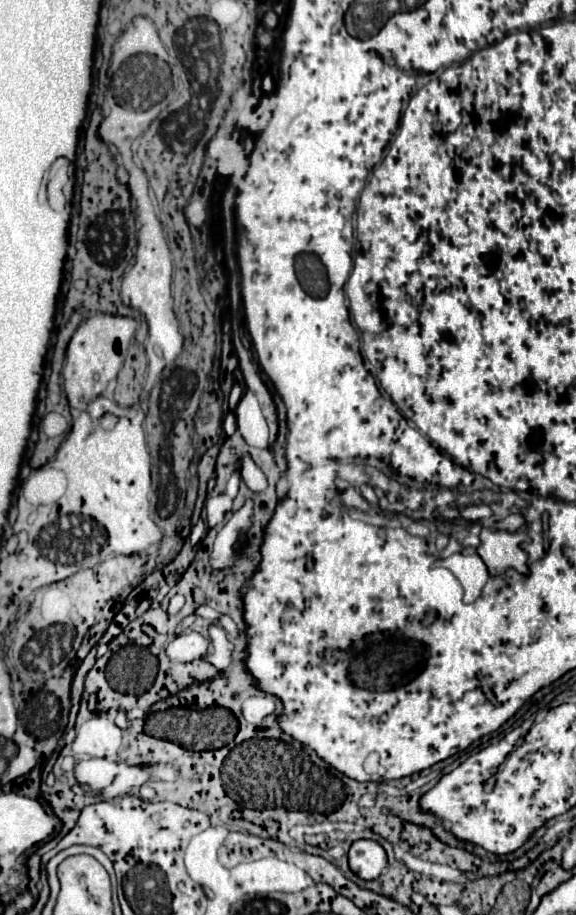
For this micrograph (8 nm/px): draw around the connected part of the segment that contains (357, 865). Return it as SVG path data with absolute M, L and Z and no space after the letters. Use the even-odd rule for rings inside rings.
M357 840L349 848L349 868L363 880L375 880L387 868L387 854L375 840Z

